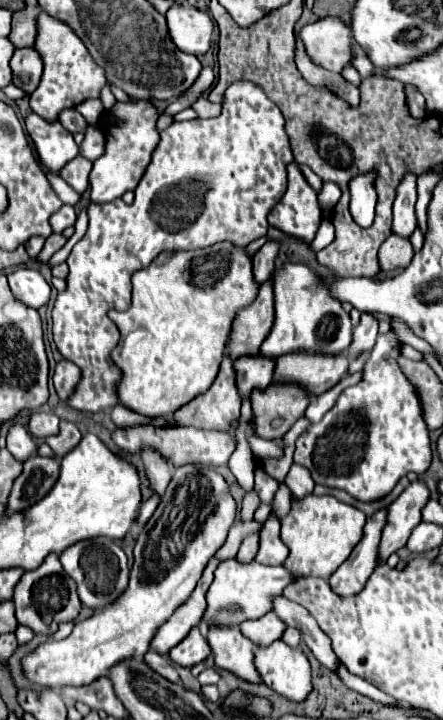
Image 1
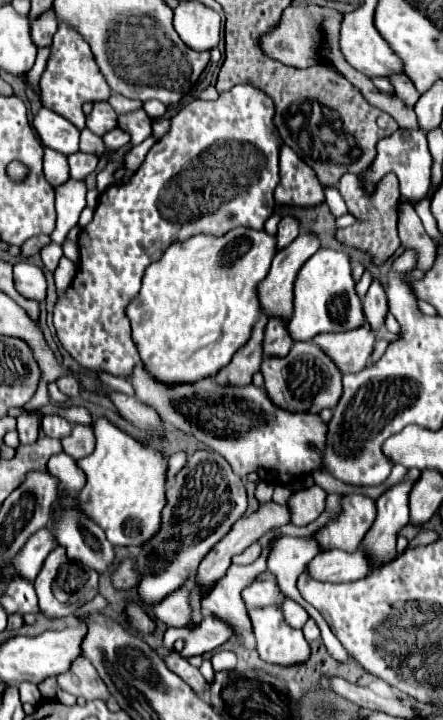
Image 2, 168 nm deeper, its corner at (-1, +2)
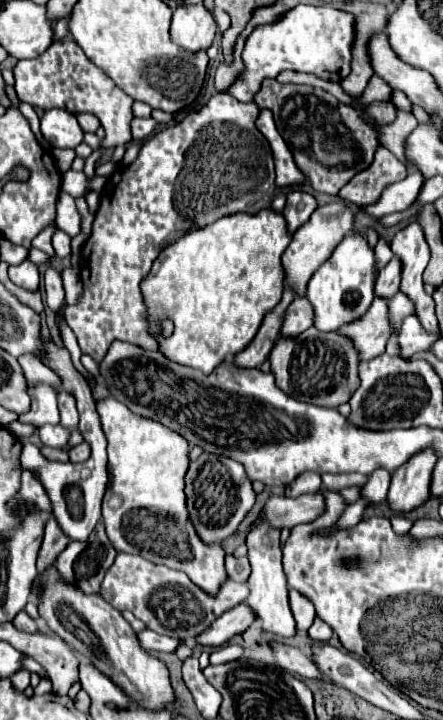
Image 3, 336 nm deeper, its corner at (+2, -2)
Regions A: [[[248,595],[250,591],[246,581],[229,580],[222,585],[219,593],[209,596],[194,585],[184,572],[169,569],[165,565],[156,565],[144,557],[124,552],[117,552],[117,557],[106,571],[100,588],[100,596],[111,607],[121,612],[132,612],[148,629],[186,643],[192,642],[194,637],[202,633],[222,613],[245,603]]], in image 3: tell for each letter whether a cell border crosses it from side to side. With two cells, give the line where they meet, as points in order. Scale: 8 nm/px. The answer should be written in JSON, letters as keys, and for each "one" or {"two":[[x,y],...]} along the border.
{"A":"one"}

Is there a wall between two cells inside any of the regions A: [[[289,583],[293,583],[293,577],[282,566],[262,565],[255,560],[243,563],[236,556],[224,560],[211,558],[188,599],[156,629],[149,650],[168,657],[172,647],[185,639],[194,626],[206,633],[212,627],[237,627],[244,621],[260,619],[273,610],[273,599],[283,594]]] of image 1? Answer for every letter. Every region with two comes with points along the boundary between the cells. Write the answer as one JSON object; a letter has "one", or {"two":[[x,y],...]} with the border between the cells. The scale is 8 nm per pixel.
{"A":{"two":[[220,560],[213,571],[212,580],[207,588],[206,603],[200,616],[199,625]]}}

